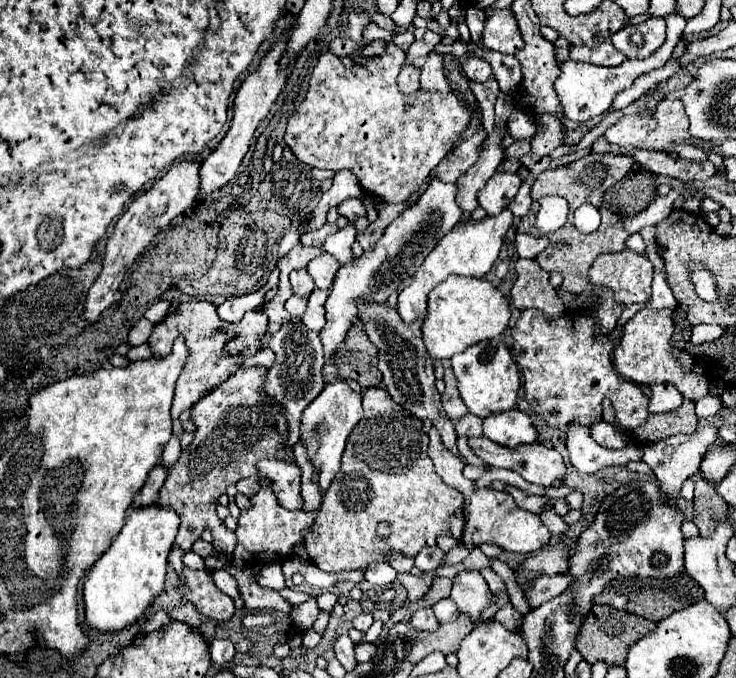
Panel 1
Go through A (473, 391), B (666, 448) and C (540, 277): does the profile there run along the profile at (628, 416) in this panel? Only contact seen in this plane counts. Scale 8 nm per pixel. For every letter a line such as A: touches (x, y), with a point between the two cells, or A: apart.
A: touches (518, 368)
B: apart
C: touches (542, 314)

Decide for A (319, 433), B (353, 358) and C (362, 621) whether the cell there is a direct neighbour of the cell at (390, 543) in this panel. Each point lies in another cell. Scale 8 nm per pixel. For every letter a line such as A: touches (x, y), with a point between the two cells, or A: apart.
A: touches (345, 443)
B: touches (372, 386)
C: apart

